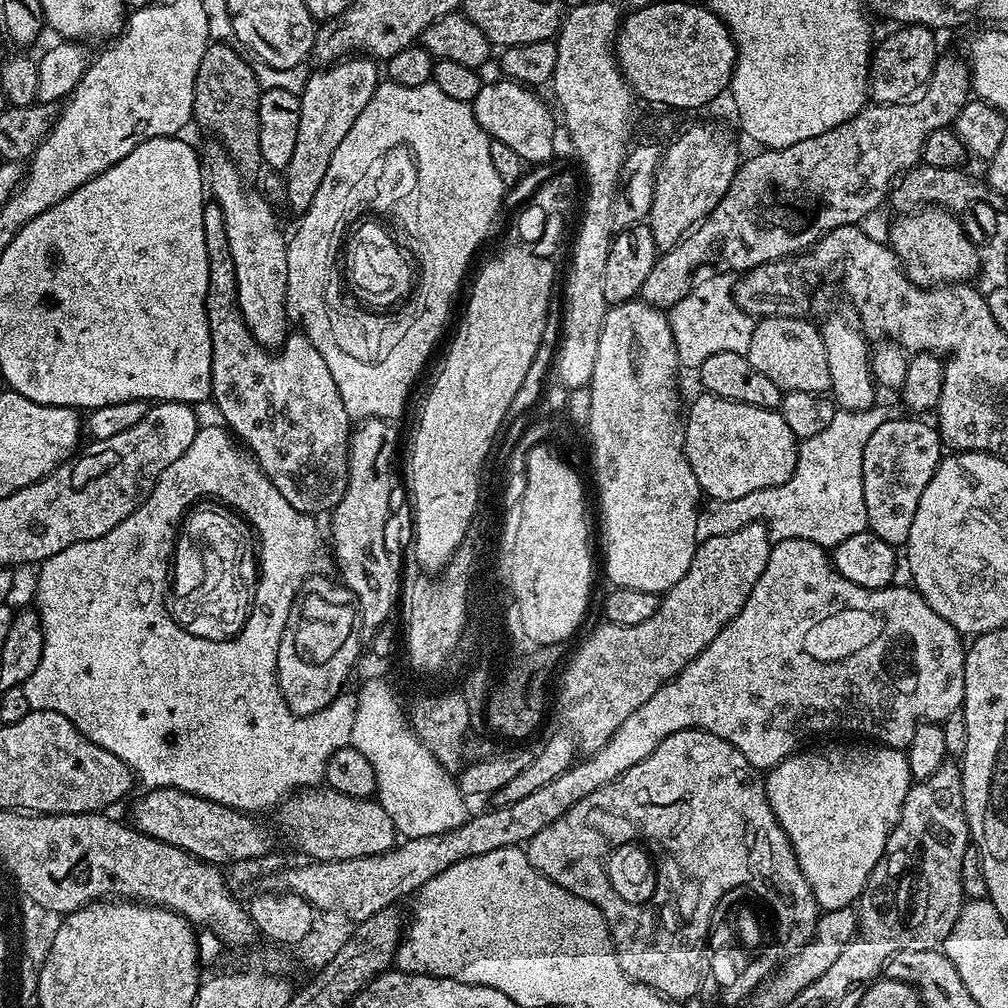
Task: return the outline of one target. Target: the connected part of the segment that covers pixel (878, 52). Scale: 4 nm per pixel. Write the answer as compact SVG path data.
M905 24L895 29L884 41L875 45L872 62L868 66L868 90L871 99L878 104L903 104L909 98L915 97L928 83L932 77L932 67L938 59L936 52L936 40L933 29L922 26L921 24Z

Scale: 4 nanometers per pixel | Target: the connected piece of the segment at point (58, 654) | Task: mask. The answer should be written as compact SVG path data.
M219 423L216 424L208 424L205 428L204 425L197 427L194 442L190 442L186 454L182 454L182 458L170 462L170 466L166 466L166 470L162 470L162 478L158 478L158 482L154 486L154 490L150 490L146 502L142 502L142 506L138 510L134 510L134 514L130 514L125 520L118 522L118 526L114 526L114 530L110 530L102 538L66 546L66 550L54 554L39 565L40 577L36 580L37 605L35 604L35 607L40 613L42 634L44 635L42 662L38 662L38 670L34 670L34 674L30 674L28 679L30 686L24 688L24 693L26 702L30 706L34 705L38 710L54 710L58 714L70 718L70 722L74 722L76 729L86 738L90 738L90 742L102 746L102 750L110 750L110 754L118 754L118 758L122 758L122 762L126 762L126 766L132 768L135 779L139 783L140 780L144 783L145 789L177 788L183 792L198 794L202 798L218 802L222 806L236 808L240 812L258 814L262 808L273 804L272 792L278 791L280 783L284 780L284 767L288 764L288 735L295 730L296 724L298 724L297 717L292 715L292 711L284 701L284 695L280 692L280 684L276 681L276 663L278 662L278 642L280 635L284 632L288 617L284 612L280 612L280 608L290 608L296 597L292 588L299 588L299 586L296 584L296 580L292 580L292 584L280 584L280 580L276 580L276 584L268 584L268 592L272 592L272 596L264 596L264 600L289 600L291 604L260 604L260 612L256 612L256 616L252 616L252 628L248 628L248 632L244 632L244 636L240 640L236 640L236 644L227 644L225 648L221 648L217 640L212 640L210 644L204 644L204 640L192 640L192 636L184 636L184 632L176 632L176 628L172 628L172 620L168 620L168 616L164 616L164 608L160 608L159 592L162 591L164 563L173 554L172 532L173 525L176 525L176 516L180 516L180 510L184 504L192 500L197 493L211 492L217 493L219 497L227 497L228 501L239 505L244 512L248 512L252 516L253 520L256 520L265 539L265 547L261 550L263 560L300 560L300 564L304 564L304 560L308 560L308 544L312 544L312 531L318 527L318 524L313 517L294 510L294 506L290 506L290 502L286 502L286 498L282 498L282 494L278 494L278 486L274 486L274 482L270 482L270 478L266 478L266 474L261 470L259 464L247 451L238 447L237 441L230 435L229 429Z

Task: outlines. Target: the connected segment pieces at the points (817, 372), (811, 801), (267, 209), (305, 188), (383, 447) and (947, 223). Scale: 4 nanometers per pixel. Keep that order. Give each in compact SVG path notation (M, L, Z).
M762 316L755 321L750 348L747 353L750 366L766 374L774 386L785 392L819 392L827 393L830 389L830 366L826 363L826 346L822 346L822 334L815 323L799 316Z
M864 742L856 743L860 744L832 744L829 748L822 749L821 752L797 750L782 762L778 762L772 768L767 769L764 782L764 788L768 791L770 806L778 818L786 838L790 838L790 846L793 847L793 852L797 856L798 866L801 867L801 872L805 875L805 882L808 883L808 887L811 889L816 907L824 912L838 910L840 907L851 908L859 901L862 890L866 886L874 866L878 866L883 861L886 842L896 828L898 818L902 814L902 806L906 802L906 794L912 789L914 783L907 755L901 749L869 746Z
M213 146L206 152L206 184L211 199L222 210L226 236L230 242L230 258L234 258L236 275L236 305L252 337L263 348L279 349L290 335L290 321L286 310L286 232L276 221L277 214L255 187L247 188L245 177L228 159L224 149Z
M353 54L335 61L327 66L321 67L321 72L313 71L308 77L306 86L298 93L300 98L300 117L298 118L298 143L294 146L294 155L290 158L288 165L282 169L287 189L287 207L293 208L296 214L302 214L314 202L314 194L322 178L326 175L326 169L330 166L330 158L334 158L334 150L342 143L342 138L354 126L358 114L374 98L374 90L382 83L382 72L378 69L377 61L364 54Z
M365 420L351 429L348 442L348 485L330 513L332 519L332 552L336 555L339 579L345 588L351 590L358 609L358 623L361 641L371 641L372 635L393 615L398 604L400 572L388 553L388 540L384 531L388 528L388 511L392 508L392 487L396 480L392 477L392 459L396 456L395 423L386 420Z
M922 208L918 212L909 212L895 217L892 229L886 235L887 243L900 263L900 268L919 288L938 288L941 284L958 284L971 281L979 273L982 256L977 245L970 242L964 233L959 219L946 208Z

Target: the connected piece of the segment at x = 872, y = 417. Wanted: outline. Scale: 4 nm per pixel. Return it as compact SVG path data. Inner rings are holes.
M873 406L864 412L837 410L826 430L814 434L814 438L799 441L796 450L796 469L782 486L754 490L754 494L746 494L733 500L708 500L698 514L697 541L734 534L734 530L742 530L742 526L762 523L767 526L768 535L773 541L802 538L821 544L825 550L831 550L837 544L846 542L846 538L867 532L866 498L862 498L862 450L866 450L870 434L874 434L874 430L882 426L882 422L894 420L898 415L897 409L880 407Z

